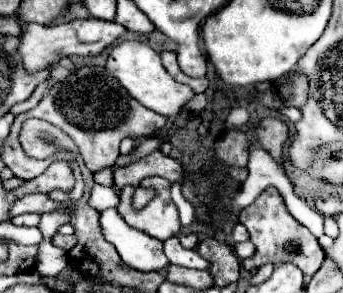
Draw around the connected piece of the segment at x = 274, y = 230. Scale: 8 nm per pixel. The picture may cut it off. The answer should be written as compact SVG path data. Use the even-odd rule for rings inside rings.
M266 188L264 194L260 194L254 204L244 208L240 212L240 222L248 228L250 240L256 246L256 254L242 260L246 270L256 270L264 264L280 264L280 262L292 262L300 266L300 270L306 276L314 276L324 262L324 250L318 244L318 240L310 234L308 228L304 228L300 222L296 222L290 212L284 206L284 200L276 188Z

